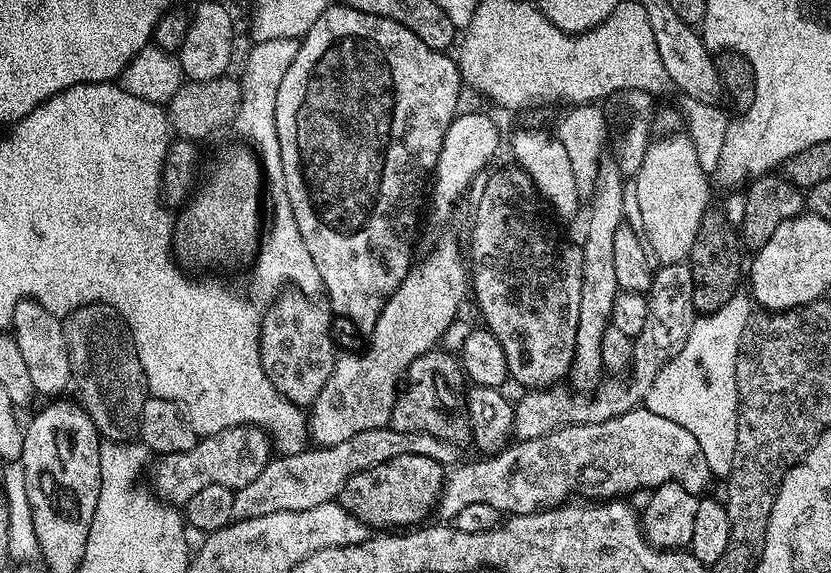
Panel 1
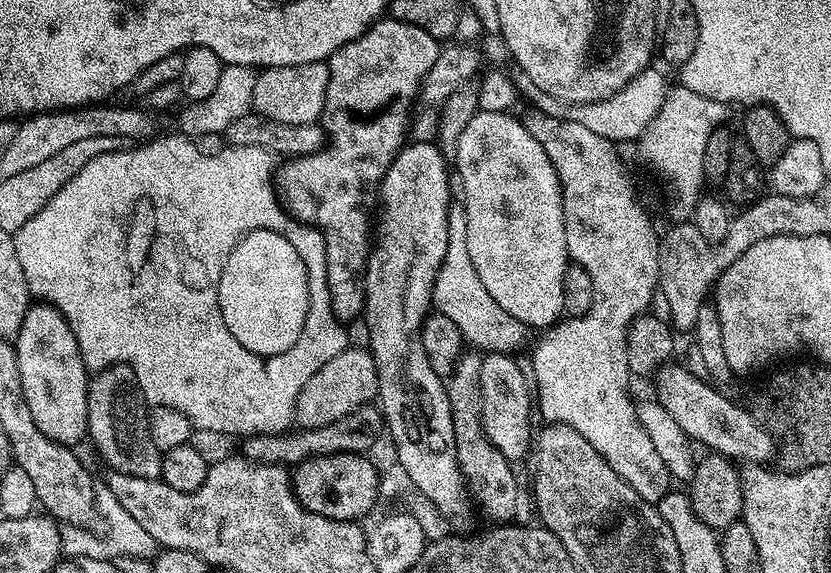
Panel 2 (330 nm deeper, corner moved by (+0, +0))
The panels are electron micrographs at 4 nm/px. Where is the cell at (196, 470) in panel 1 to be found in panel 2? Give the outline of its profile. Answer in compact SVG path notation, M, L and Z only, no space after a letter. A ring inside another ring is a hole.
M349 346L342 354L338 354L338 358L330 358L330 362L326 362L326 366L322 366L322 370L318 370L318 374L314 374L310 378L310 382L306 382L306 386L296 399L295 423L301 429L306 429L326 426L330 422L338 422L338 418L346 418L346 414L358 410L363 404L372 404L377 399L379 390L378 370L371 351L364 346L361 348Z

